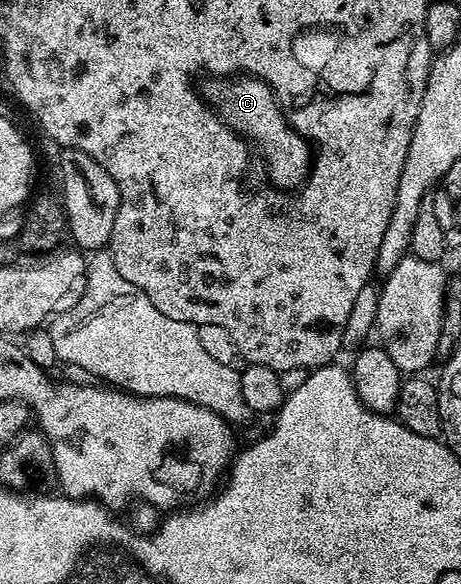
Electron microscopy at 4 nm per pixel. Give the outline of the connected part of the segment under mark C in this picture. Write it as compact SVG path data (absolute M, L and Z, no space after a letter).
M213 77L208 80L203 95L220 118L225 120L231 130L248 141L261 154L265 162L265 171L274 188L300 188L309 178L311 170L311 144L300 135L285 118L285 112L278 103L269 84L264 79L252 77Z

